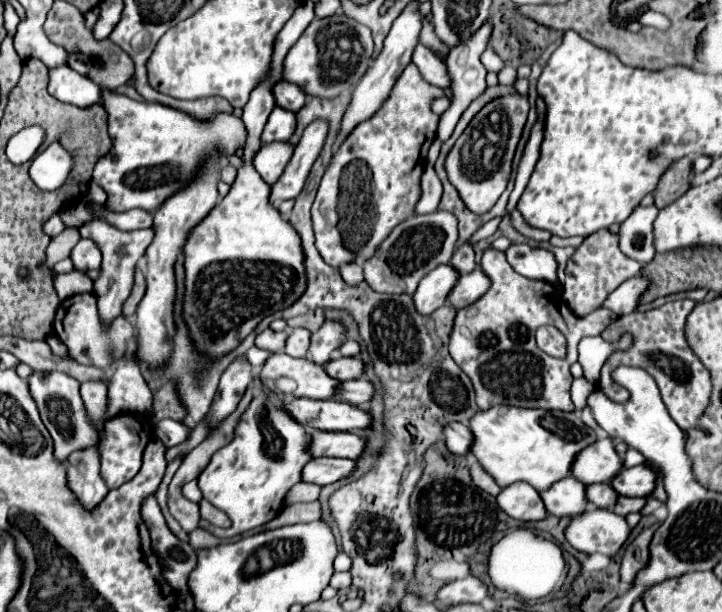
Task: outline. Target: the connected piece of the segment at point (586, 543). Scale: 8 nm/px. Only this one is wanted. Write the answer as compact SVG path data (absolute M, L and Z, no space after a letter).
M596 508L586 510L580 518L572 518L566 528L566 538L580 552L616 556L630 538L630 532L632 528L626 524L624 516Z

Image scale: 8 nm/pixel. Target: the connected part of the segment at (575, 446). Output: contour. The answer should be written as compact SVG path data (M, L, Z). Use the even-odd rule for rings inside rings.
M502 404L486 412L478 412L470 420L468 426L474 432L472 454L502 488L514 482L528 482L538 492L544 492L544 488L550 488L556 480L572 474L572 460L576 460L576 452L580 452L580 448L588 448L588 444L602 438L600 430L586 426L576 412L550 414L550 430L542 426L544 416L544 410Z

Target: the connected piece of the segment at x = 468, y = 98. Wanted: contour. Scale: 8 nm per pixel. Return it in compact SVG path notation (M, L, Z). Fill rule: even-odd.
M486 20L468 40L462 40L460 44L456 44L456 48L450 48L450 54L448 54L448 72L452 76L452 106L440 116L440 124L438 124L438 140L448 140L460 114L468 108L468 104L480 96L484 90L486 90L486 68L482 66L480 62L480 54L488 48L488 42L490 42L490 36L492 36L492 22Z

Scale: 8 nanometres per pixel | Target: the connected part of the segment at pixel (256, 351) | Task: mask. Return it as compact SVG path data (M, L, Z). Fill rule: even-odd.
M252 346L252 348L246 352L246 358L248 358L248 362L250 362L252 366L262 368L262 366L264 366L264 360L268 360L268 356L270 356L270 354L272 354L270 350L262 350L262 348Z

